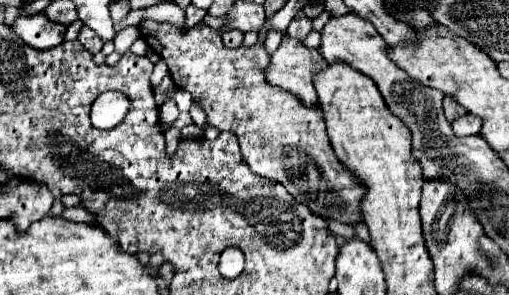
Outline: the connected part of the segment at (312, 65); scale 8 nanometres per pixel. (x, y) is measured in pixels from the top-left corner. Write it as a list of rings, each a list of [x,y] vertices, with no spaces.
[[[283,34],[283,42],[271,56],[267,82],[297,96],[307,108],[319,106],[313,76],[325,70],[327,62],[317,48],[307,48],[299,40]]]

